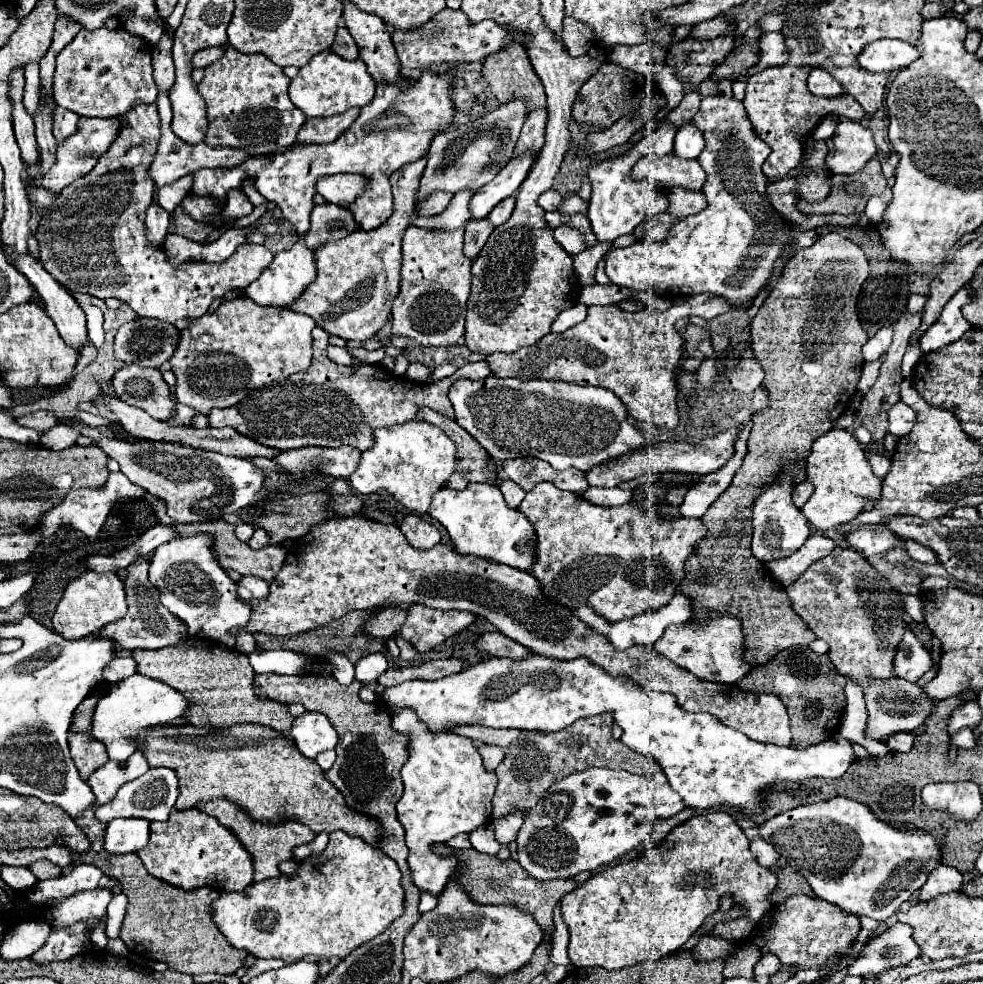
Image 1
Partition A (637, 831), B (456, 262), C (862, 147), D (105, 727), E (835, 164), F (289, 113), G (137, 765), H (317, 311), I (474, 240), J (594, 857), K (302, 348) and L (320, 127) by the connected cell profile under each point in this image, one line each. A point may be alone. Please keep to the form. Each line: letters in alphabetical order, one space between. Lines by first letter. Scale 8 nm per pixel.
A J
B
C E
D
F
G
H
I
K
L

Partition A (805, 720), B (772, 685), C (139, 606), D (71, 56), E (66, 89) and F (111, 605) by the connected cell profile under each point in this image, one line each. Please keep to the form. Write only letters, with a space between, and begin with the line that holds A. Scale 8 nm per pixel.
A B
C
D E
F

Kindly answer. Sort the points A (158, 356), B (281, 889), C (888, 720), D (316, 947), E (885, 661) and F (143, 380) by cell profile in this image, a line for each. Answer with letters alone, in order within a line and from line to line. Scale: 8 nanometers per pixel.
A
B D
C
E
F

